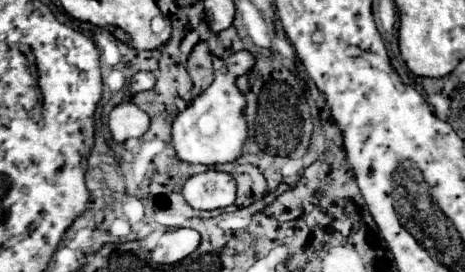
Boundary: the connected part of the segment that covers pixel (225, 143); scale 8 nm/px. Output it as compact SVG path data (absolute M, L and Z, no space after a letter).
M239 51L223 59L213 57L213 83L173 119L173 147L181 161L215 165L235 161L241 155L241 147L247 139L247 123L243 115L245 95L239 91L237 79L249 73L251 67L253 55L247 51Z

